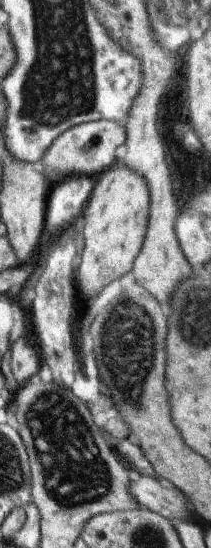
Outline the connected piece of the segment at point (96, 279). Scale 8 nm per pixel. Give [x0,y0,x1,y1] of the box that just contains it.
[78,162,150,299]

